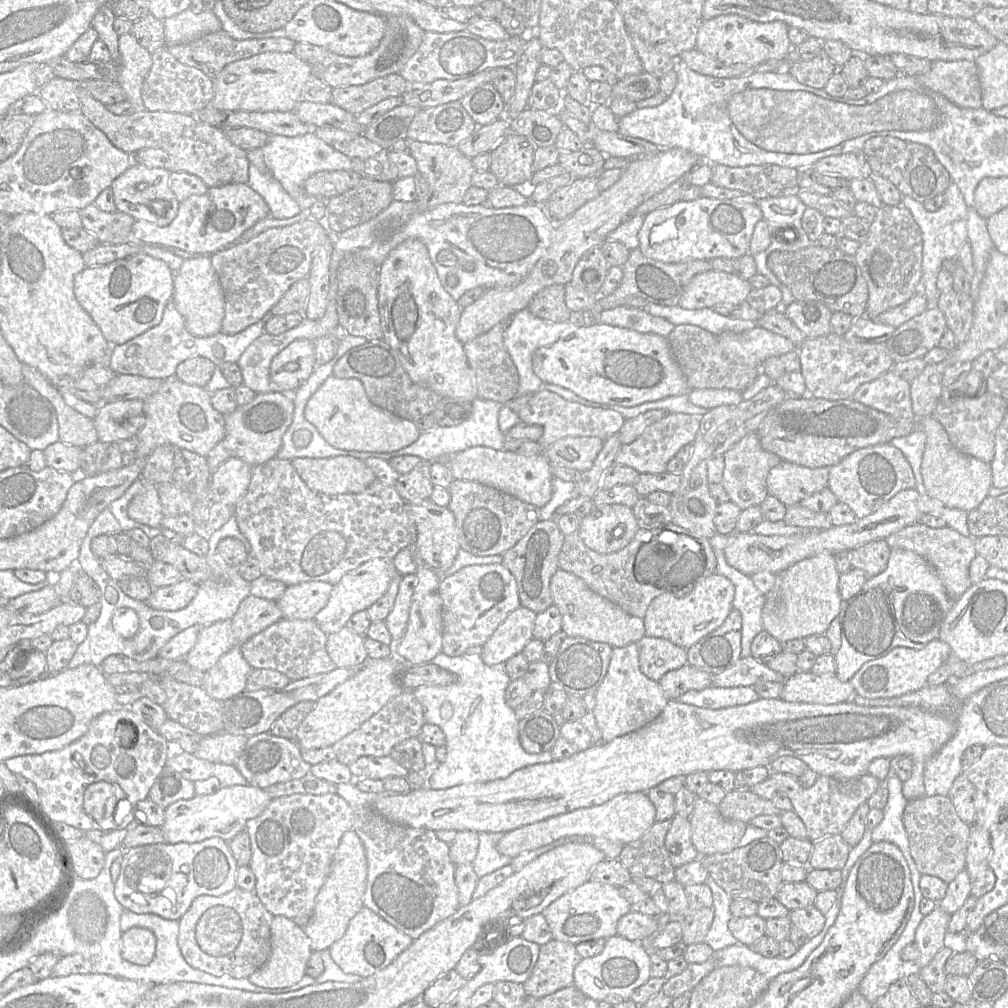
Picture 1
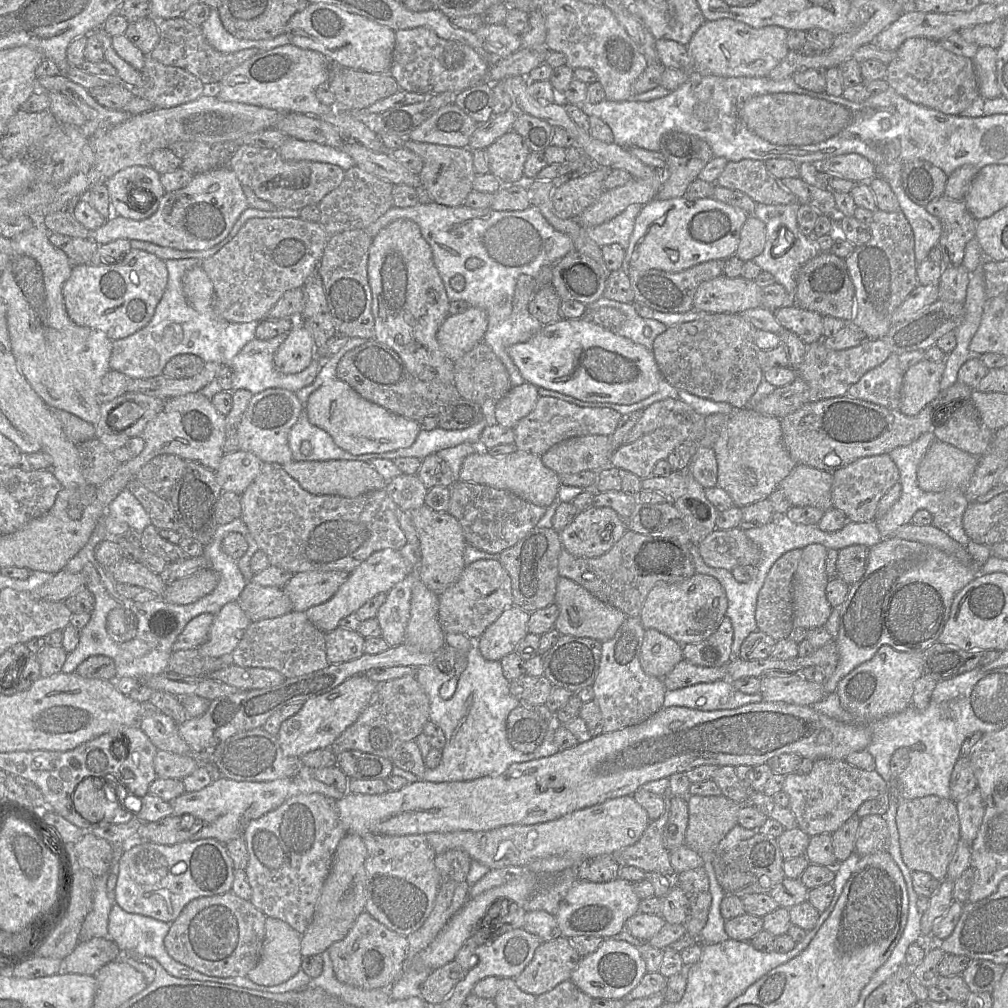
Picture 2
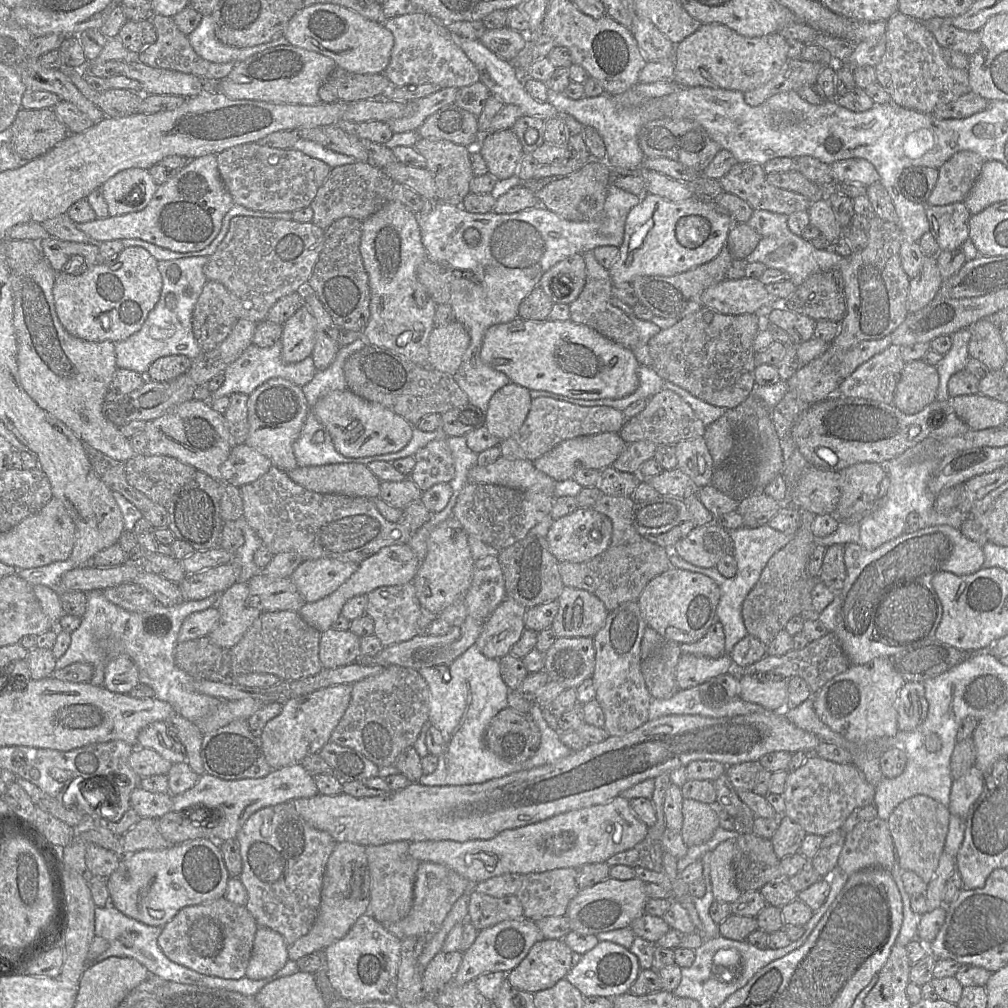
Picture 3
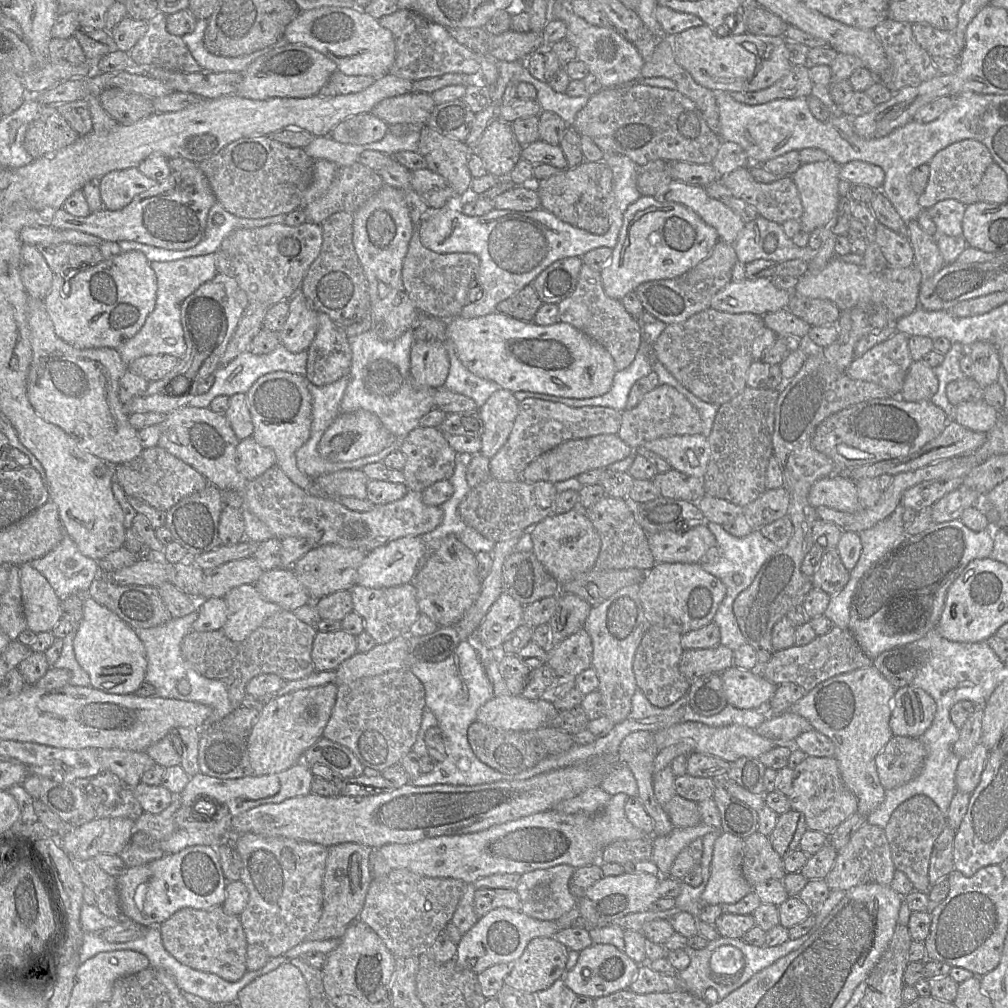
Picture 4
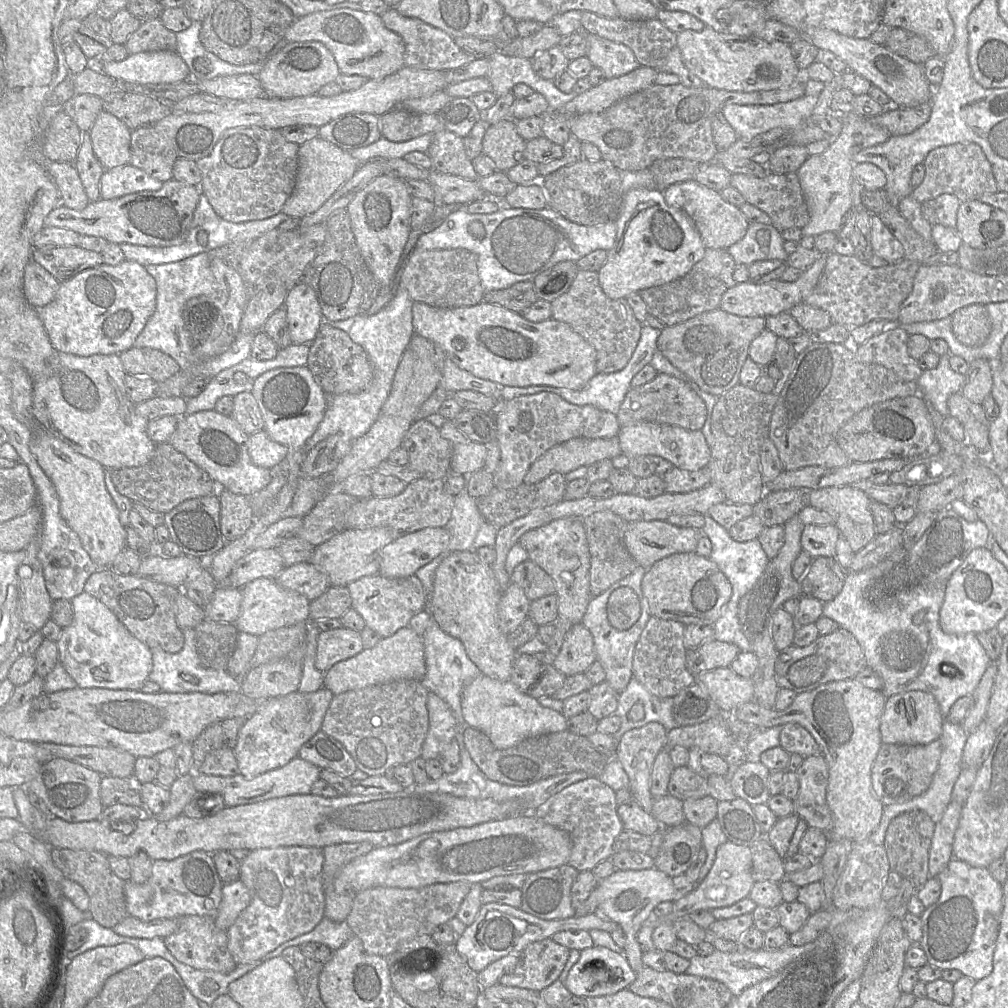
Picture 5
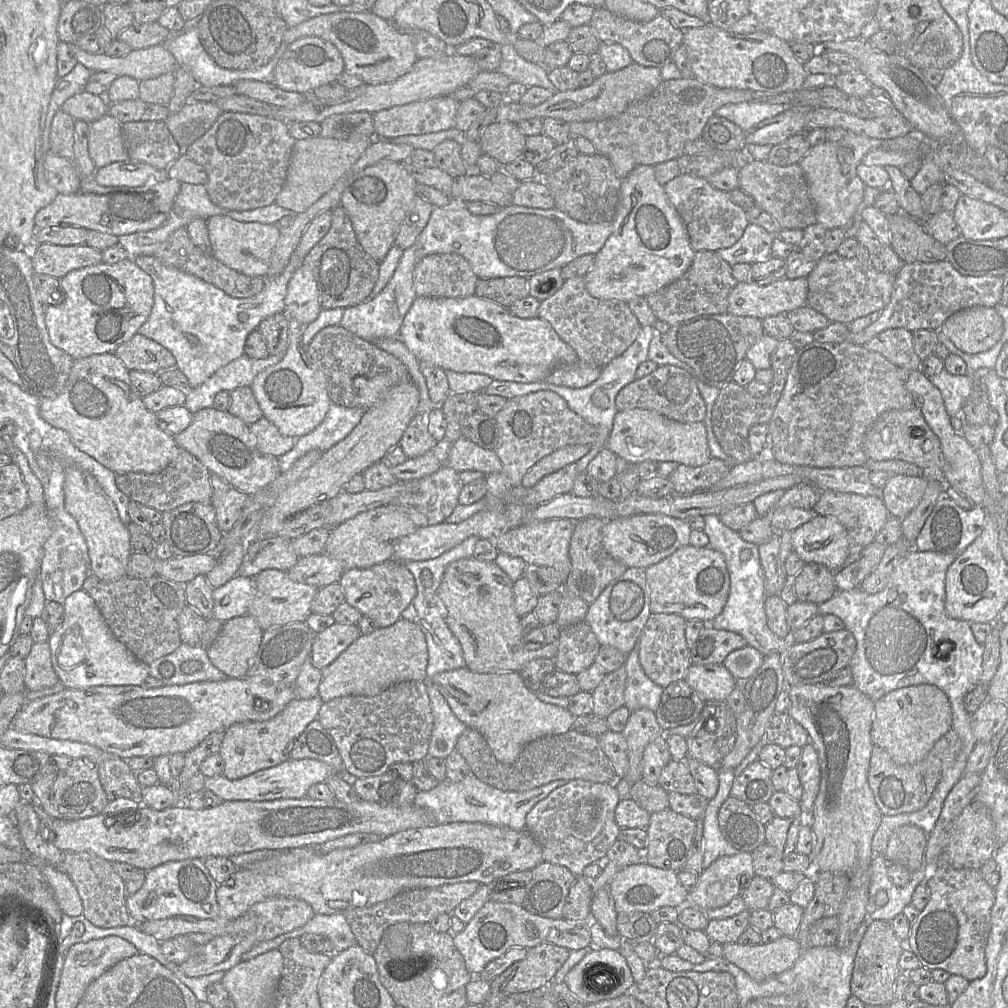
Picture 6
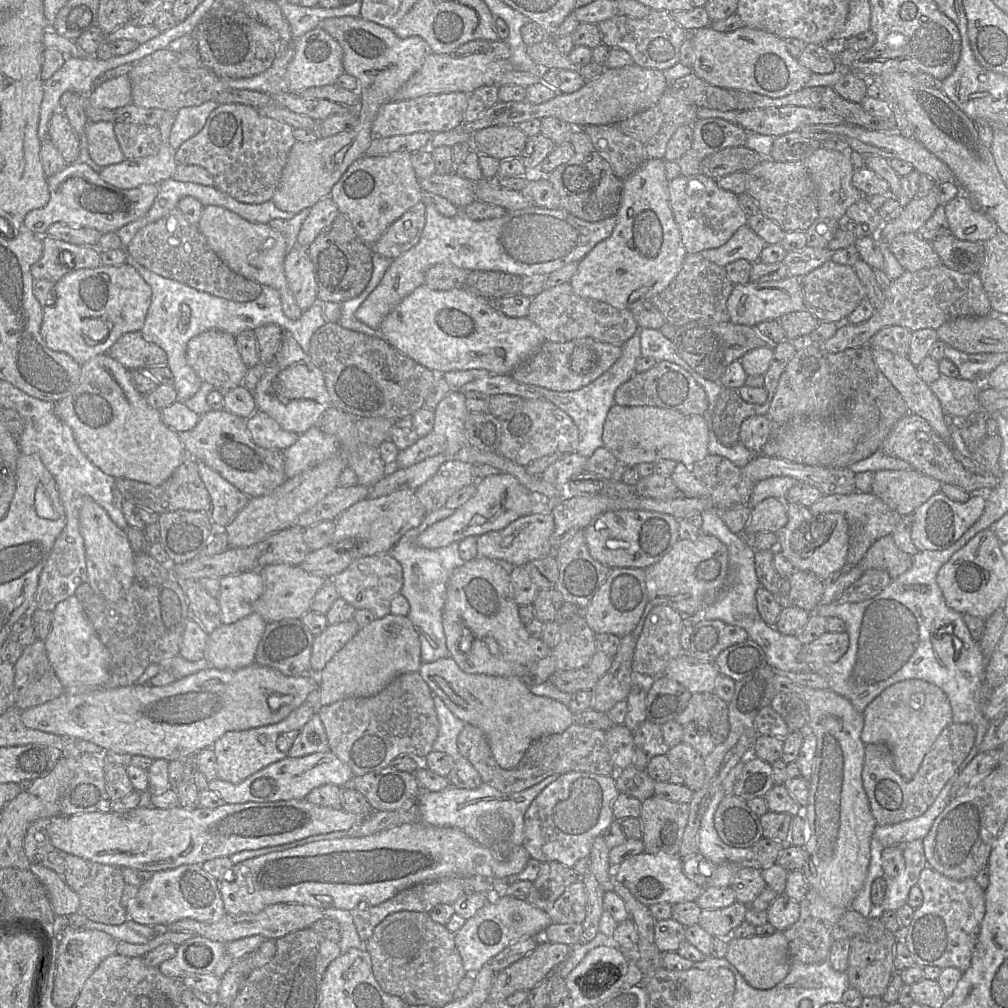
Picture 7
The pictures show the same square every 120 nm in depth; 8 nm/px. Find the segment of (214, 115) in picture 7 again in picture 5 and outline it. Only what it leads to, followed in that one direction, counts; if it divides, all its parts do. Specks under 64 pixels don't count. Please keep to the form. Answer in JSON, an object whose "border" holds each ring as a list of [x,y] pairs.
{"border":[[[238,127],[226,130],[211,154],[196,161],[201,172],[200,191],[224,220],[241,223],[270,218],[282,211],[297,181],[299,145],[287,141],[280,130]]]}

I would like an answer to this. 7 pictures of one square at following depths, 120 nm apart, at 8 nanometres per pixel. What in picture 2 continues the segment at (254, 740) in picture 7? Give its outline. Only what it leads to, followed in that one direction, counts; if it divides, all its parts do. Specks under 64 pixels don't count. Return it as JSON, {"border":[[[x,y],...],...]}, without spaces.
{"border":[[[360,674],[345,680],[329,692],[305,701],[299,712],[281,724],[276,736],[283,754],[300,758],[317,749],[330,748],[336,738],[358,719],[375,688],[374,681]]]}

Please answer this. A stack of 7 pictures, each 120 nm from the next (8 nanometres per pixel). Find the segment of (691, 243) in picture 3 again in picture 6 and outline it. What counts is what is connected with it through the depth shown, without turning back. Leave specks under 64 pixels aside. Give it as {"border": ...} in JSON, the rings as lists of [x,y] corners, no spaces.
{"border":[[[637,165],[624,179],[622,179],[620,189],[620,204],[616,218],[613,220],[613,232],[608,237],[600,251],[595,254],[593,267],[584,276],[585,285],[588,292],[593,297],[598,299],[621,300],[629,302],[635,297],[646,297],[650,294],[653,294],[678,279],[691,265],[695,253],[696,251],[690,245],[688,232],[681,216],[675,207],[669,202],[664,186],[659,184],[655,178],[653,165]]]}

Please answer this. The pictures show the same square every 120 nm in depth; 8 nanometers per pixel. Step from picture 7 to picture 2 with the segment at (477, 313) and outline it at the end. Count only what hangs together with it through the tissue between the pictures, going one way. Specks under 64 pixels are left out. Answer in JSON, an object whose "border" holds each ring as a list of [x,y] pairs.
{"border":[[[585,317],[543,325],[533,337],[510,346],[507,352],[527,383],[582,401],[633,404],[655,393],[662,380],[652,350]]]}

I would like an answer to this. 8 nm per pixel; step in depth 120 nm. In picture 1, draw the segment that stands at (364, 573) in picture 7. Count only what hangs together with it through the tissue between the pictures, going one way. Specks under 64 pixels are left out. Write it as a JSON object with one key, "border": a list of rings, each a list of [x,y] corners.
{"border":[[[416,574],[402,576],[393,609],[384,620],[393,642],[400,641],[405,633],[416,584]]]}

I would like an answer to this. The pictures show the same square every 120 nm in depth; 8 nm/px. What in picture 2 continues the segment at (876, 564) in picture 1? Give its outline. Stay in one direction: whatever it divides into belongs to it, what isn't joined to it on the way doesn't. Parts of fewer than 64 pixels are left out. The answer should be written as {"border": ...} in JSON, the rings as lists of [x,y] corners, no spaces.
{"border":[[[852,545],[838,551],[836,577],[848,585],[859,581],[866,570],[870,547]]]}

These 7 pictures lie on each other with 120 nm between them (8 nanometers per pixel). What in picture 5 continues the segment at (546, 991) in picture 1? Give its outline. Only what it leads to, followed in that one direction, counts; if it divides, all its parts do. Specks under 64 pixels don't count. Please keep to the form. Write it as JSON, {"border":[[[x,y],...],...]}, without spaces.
{"border":[[[550,938],[533,942],[518,954],[516,964],[498,983],[540,992],[559,978],[569,955],[570,949]]]}

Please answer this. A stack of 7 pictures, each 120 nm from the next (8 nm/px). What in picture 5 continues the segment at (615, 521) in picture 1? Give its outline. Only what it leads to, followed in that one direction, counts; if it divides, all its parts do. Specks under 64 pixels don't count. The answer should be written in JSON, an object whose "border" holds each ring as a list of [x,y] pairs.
{"border":[[[564,517],[523,534],[518,542],[527,552],[528,559],[543,569],[555,583],[558,599],[559,625],[581,623],[591,600],[589,586],[590,553],[585,527],[581,518]]]}

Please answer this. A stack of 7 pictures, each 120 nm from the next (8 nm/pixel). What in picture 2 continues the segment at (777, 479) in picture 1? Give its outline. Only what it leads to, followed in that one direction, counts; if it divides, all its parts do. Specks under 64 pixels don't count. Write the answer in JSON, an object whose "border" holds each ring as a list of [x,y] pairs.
{"border":[[[797,464],[780,483],[792,506],[811,506],[827,511],[832,504],[833,473]]]}

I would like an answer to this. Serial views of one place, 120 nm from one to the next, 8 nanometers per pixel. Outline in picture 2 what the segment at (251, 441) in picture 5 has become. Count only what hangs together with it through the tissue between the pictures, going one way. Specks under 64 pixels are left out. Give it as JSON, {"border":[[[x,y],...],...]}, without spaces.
{"border":[[[237,450],[225,454],[215,471],[222,492],[241,495],[259,475],[263,462],[253,453]]]}

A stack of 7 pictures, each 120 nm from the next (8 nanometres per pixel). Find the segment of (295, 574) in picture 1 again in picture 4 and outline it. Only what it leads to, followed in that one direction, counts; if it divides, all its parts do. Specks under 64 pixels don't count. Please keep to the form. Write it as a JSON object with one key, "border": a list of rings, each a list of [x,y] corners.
{"border":[[[278,465],[247,483],[242,491],[244,505],[264,524],[274,537],[305,538],[314,547],[337,544],[370,552],[375,548],[404,537],[422,536],[435,530],[443,520],[441,507],[423,502],[422,493],[409,490],[395,502],[375,505],[367,512],[353,511],[332,498],[308,494],[293,483]]]}

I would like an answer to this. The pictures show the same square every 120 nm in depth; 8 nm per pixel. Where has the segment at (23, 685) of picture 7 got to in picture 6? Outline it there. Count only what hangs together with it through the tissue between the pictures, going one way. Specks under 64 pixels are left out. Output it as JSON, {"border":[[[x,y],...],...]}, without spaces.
{"border":[[[48,641],[34,642],[24,661],[24,685],[26,691],[37,691],[48,688],[58,682],[58,676],[52,665]]]}

